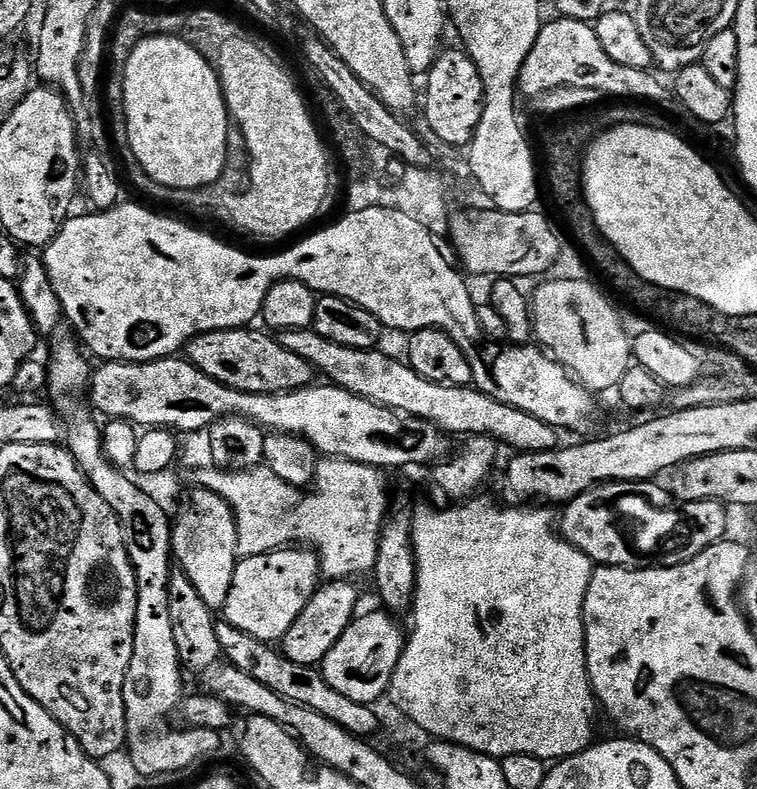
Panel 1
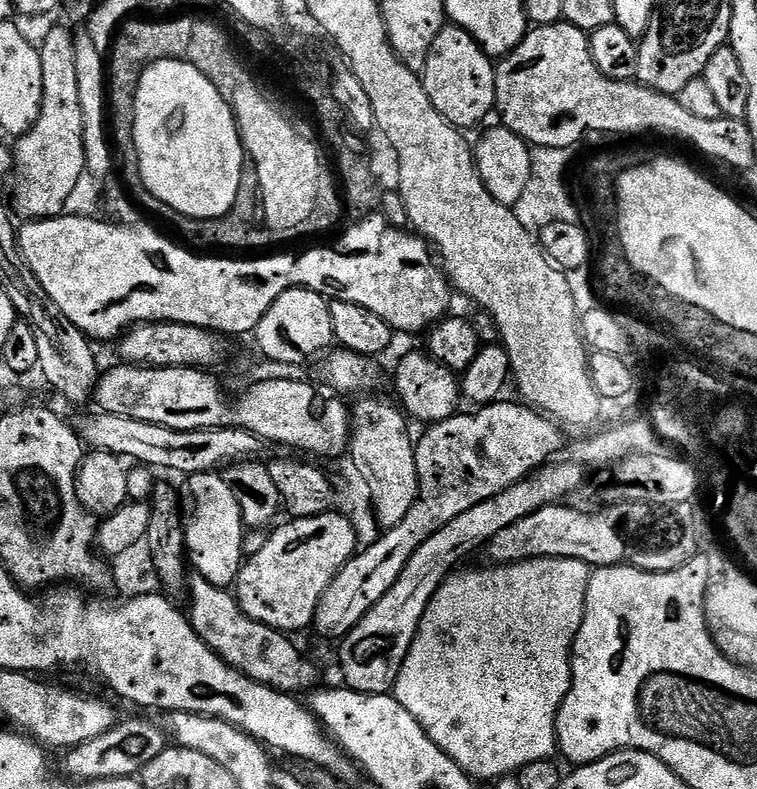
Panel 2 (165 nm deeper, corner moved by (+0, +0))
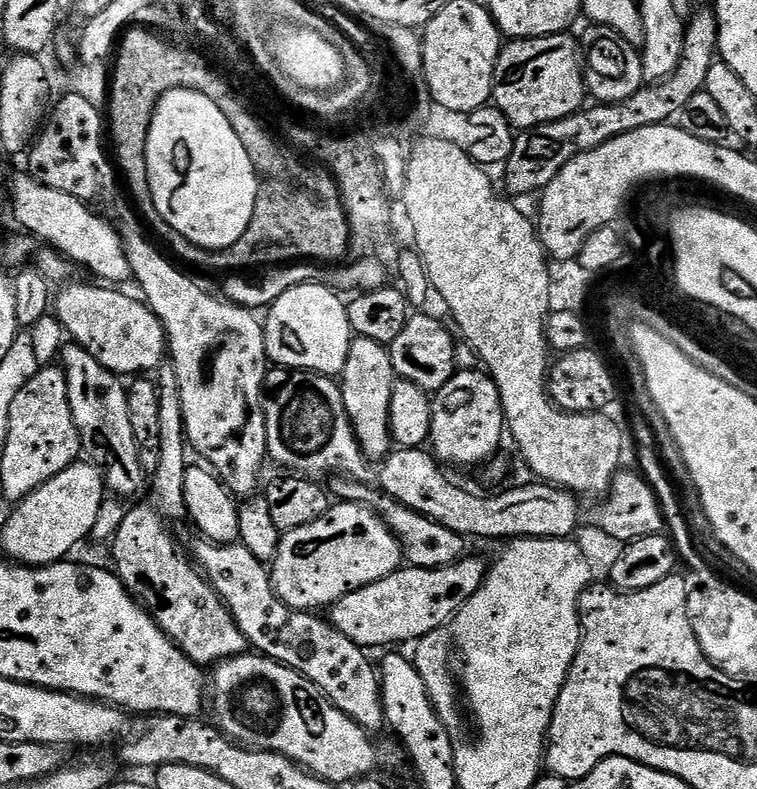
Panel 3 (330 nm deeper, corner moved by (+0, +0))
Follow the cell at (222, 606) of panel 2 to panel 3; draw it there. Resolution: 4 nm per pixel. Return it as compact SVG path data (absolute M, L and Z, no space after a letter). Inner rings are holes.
M171 362L159 369L158 387L158 423L162 425L158 470L150 473L150 491L147 493L149 505L129 507L126 518L122 518L122 526L118 526L116 535L110 541L112 560L116 563L114 571L128 593L151 612L159 628L184 651L186 658L201 666L215 666L221 660L232 660L235 656L245 655L250 645L238 622L234 622L230 610L224 605L224 599L212 589L212 583L194 563L193 557L189 553L187 556L180 549L175 534L168 529L167 518L160 513L184 512L184 483L190 461L180 405L180 387Z

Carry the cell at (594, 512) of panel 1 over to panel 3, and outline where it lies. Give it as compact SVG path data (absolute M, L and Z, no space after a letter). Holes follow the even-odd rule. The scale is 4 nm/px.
M465 555L456 560L450 566L441 568L414 568L411 566L401 566L394 574L374 582L370 586L362 586L350 594L343 596L340 601L333 604L330 609L330 623L337 628L350 642L354 642L359 648L373 650L380 648L383 644L388 646L400 646L396 644L408 644L421 640L426 634L434 630L443 628L456 617L458 610L474 598L474 594L482 586L482 582L488 576L490 564L480 556Z

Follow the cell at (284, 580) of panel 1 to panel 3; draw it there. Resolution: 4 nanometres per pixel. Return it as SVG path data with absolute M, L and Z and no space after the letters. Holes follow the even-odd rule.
M336 502L326 514L322 514L322 518L281 535L278 554L270 565L270 575L272 589L286 607L311 613L320 610L316 608L331 609L346 594L394 574L401 564L402 549L399 540L371 508L365 508L362 504Z

